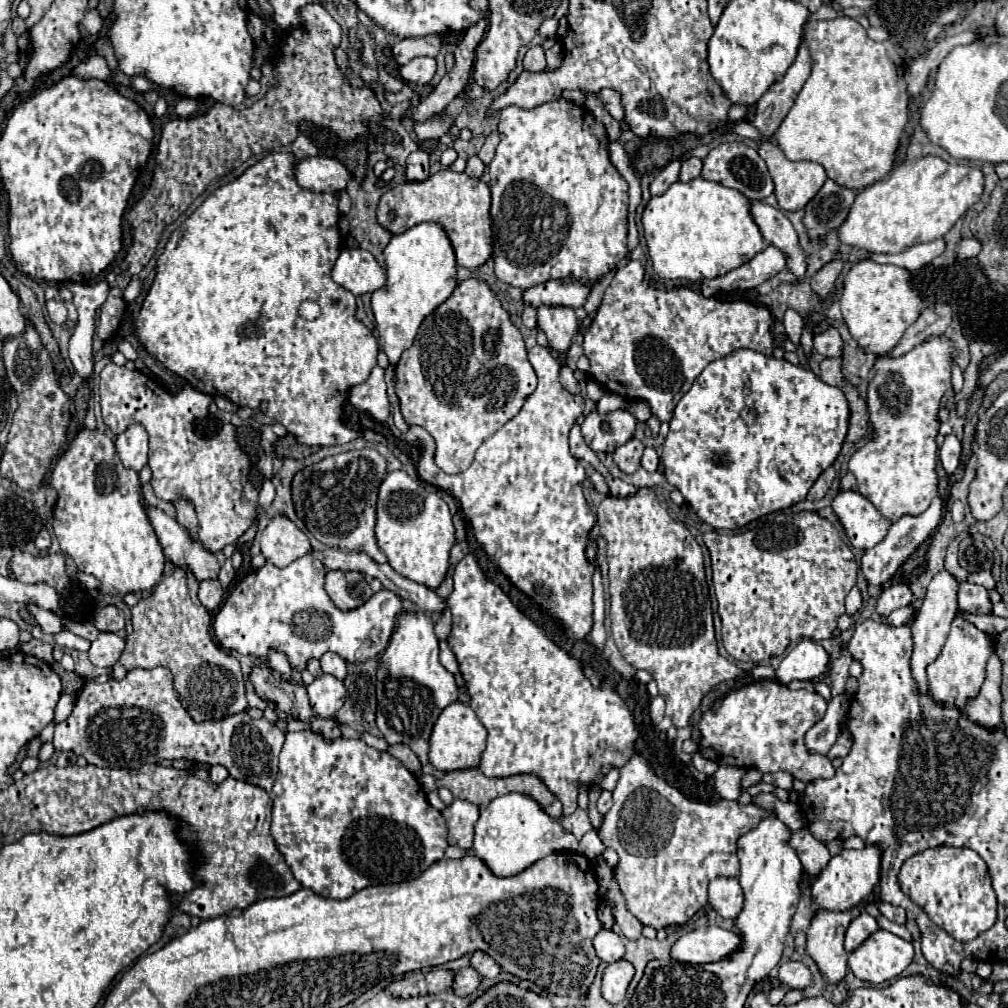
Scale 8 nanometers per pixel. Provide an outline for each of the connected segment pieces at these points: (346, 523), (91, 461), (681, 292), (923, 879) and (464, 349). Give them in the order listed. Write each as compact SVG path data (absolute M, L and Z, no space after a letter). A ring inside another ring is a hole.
M363 448L363 450L351 450L351 452L323 458L321 462L315 462L315 464L299 470L291 482L291 496L293 496L293 506L295 506L297 518L301 518L305 528L325 546L339 548L339 550L365 552L375 562L385 564L387 556L377 546L375 530L373 530L375 528L375 502L377 502L379 486L385 478L385 468L387 468L387 462L377 450Z
M81 430L59 456L53 466L49 486L57 490L57 504L53 508L53 532L59 540L61 552L69 554L77 568L101 580L105 594L127 594L153 588L163 576L163 550L157 534L149 522L141 482L135 470L125 468L117 456L115 444L99 430Z
M631 260L627 266L615 272L613 282L605 290L603 302L593 318L591 328L585 332L583 350L591 362L589 378L601 382L609 392L629 398L645 400L651 406L651 412L661 420L669 422L675 410L675 404L691 388L693 380L701 370L735 350L749 348L765 356L773 354L771 338L771 312L763 306L753 306L743 300L721 302L715 298L703 298L701 294L689 288L673 290L653 290L643 278L645 270L639 260Z
M939 846L905 860L899 872L901 890L919 904L929 918L959 942L969 942L988 930L997 919L997 898L988 869L969 848Z
M467 278L467 280L463 280L463 282L457 284L455 292L423 320L423 324L421 324L417 336L415 336L413 346L403 352L401 360L399 360L397 366L395 366L395 394L397 394L399 404L401 404L401 414L403 414L403 418L405 418L405 422L407 422L409 426L421 426L421 428L425 428L425 430L435 438L435 444L437 444L435 464L437 464L443 472L447 472L447 474L461 474L461 472L465 472L465 470L471 466L477 448L479 448L489 436L493 436L505 422L509 422L513 416L519 414L519 410L523 408L525 400L533 394L535 388L537 388L537 376L535 376L533 366L531 366L529 360L527 360L527 350L525 350L523 334L515 328L515 324L513 324L511 318L509 318L509 312L501 306L501 302L497 300L497 296L495 296L495 292L491 290L491 286L489 286L485 280L479 280L479 278Z

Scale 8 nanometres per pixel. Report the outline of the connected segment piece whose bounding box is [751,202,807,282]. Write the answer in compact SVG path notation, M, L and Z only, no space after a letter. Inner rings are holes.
M753 202L751 206L751 214L755 218L755 224L759 226L763 238L773 244L775 248L779 248L783 252L783 256L787 258L787 270L791 270L795 274L795 278L799 282L803 282L805 272L807 272L807 254L805 250L799 246L799 238L795 228L791 226L791 222L787 220L787 216L763 202Z

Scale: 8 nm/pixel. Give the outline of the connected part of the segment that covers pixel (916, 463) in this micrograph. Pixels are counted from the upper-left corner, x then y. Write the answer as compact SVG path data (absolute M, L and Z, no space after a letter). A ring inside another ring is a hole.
M935 336L899 358L889 358L889 356L877 358L873 368L869 370L867 404L869 404L871 424L875 426L877 436L851 456L849 470L857 478L859 492L891 522L897 522L903 516L921 516L929 508L931 500L937 496L935 436L939 432L939 422L935 422L935 416L943 394L951 388L951 366L955 354L957 346L951 338Z

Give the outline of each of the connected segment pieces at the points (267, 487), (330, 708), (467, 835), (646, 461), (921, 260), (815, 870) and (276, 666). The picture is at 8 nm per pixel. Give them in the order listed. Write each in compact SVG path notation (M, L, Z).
M267 478L267 480L263 480L261 492L259 492L259 504L261 504L261 508L267 508L267 506L273 502L273 498L275 498L275 486L273 486L273 482Z
M323 674L323 676L315 678L307 686L307 692L309 692L313 710L323 718L335 716L335 712L343 706L345 694L347 694L343 682L331 674Z
M453 800L453 804L443 810L443 818L449 828L449 844L469 850L473 844L473 826L479 818L479 808L465 800Z
M647 446L647 448L645 448L645 454L643 454L643 458L641 458L641 466L643 466L645 470L649 470L649 472L655 472L655 470L657 470L657 464L659 464L659 456L657 456L655 448L653 448L653 446Z
M939 238L933 242L915 244L901 254L871 254L869 260L877 262L877 264L895 264L899 268L915 272L915 270L921 270L923 266L927 266L933 258L941 256L945 252L945 248L947 248L945 238Z
M801 828L799 832L793 832L789 844L797 850L803 868L813 876L817 876L827 866L827 862L831 860L831 854L825 848L825 844L815 840L807 828Z
M271 648L269 654L267 654L267 660L269 660L267 664L269 664L275 672L279 672L283 680L289 680L289 678L291 678L291 666L289 666L289 660L287 660L287 656L285 656L283 652Z

